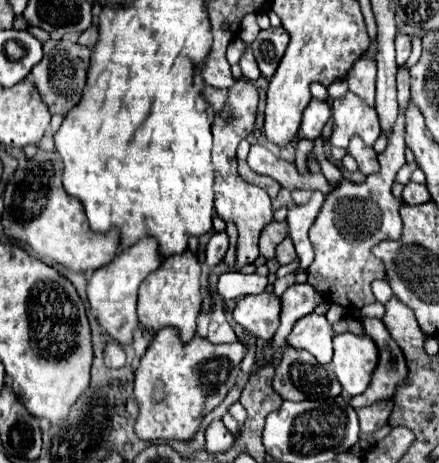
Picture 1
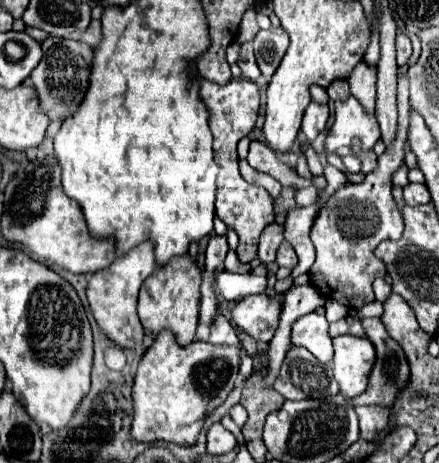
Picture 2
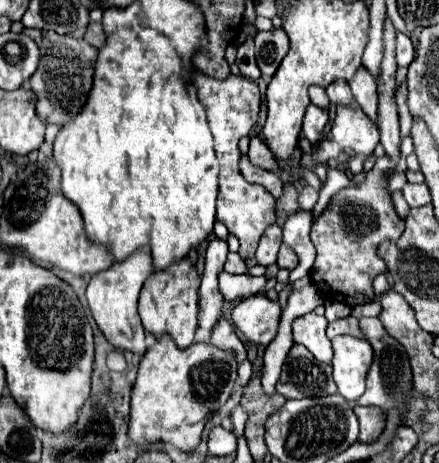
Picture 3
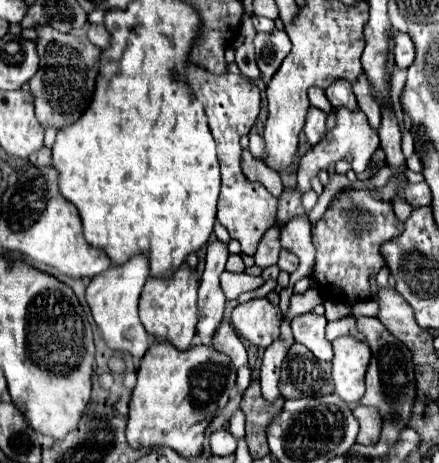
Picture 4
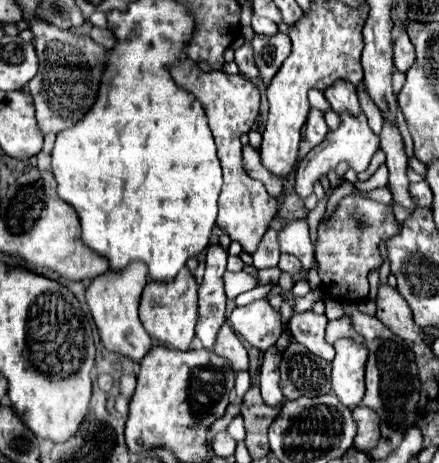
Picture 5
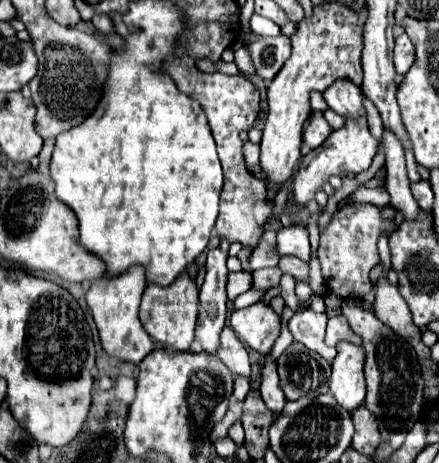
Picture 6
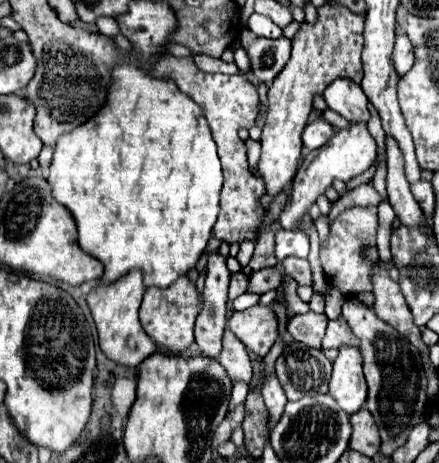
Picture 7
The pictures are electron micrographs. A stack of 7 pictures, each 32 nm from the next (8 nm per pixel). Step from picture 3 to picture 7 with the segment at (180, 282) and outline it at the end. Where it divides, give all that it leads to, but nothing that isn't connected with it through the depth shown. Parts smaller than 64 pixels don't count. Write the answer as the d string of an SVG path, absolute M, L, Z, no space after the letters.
M182 276L164 290L148 288L144 292L144 300L140 306L142 328L160 348L178 354L194 342L194 320L198 316L198 304L200 304L200 296L196 292L196 286L188 280L188 276Z

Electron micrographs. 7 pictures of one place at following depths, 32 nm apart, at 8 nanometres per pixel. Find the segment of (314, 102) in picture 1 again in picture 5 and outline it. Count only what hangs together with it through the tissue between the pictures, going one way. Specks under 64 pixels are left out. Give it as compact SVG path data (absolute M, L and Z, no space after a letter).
M312 108L310 114L308 114L308 120L306 120L306 128L304 128L306 140L308 140L312 146L318 146L318 144L324 140L326 132L328 132L328 126L326 126L326 122L324 122L324 114L322 114L320 110Z

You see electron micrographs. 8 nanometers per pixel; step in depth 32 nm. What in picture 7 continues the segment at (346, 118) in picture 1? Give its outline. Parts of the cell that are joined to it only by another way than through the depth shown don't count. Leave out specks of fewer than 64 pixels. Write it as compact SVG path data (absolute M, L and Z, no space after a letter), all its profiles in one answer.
M350 122L350 126L346 130L336 130L332 140L328 140L328 144L324 144L324 148L308 154L302 160L302 164L300 164L300 168L298 168L294 180L292 180L292 198L286 204L284 212L280 214L280 226L286 228L286 230L300 228L302 216L316 202L318 194L324 194L326 188L332 186L334 178L346 182L346 180L366 172L372 166L374 158L376 158L376 142L370 136L370 132L366 130L366 124Z

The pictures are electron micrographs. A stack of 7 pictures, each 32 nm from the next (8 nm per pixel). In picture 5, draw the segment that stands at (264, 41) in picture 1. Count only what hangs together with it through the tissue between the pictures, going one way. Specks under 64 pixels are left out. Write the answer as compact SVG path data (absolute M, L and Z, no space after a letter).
M278 32L274 36L256 34L252 46L260 76L264 82L270 82L278 68L282 66L282 62L286 60L286 56L290 54L290 38L284 32Z

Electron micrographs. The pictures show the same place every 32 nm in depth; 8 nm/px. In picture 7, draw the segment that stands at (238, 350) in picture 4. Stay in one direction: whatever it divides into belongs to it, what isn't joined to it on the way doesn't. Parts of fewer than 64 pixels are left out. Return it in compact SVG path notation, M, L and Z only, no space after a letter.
M224 330L222 352L220 352L218 360L228 370L228 376L232 378L232 382L236 382L236 380L250 382L252 366L250 366L248 352L246 352L244 344L240 344L240 340L236 340L236 336L232 336L232 332L228 332L228 330Z

